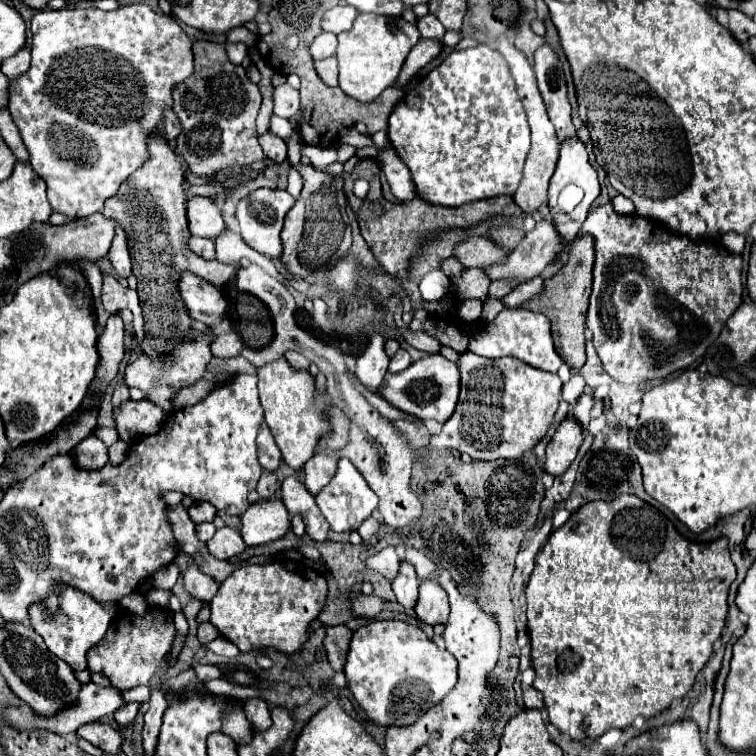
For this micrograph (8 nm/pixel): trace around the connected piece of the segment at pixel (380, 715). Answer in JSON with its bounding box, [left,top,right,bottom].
[344,620,456,726]

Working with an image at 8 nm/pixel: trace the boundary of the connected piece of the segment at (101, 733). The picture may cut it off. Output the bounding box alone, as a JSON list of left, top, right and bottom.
[78,722,124,754]

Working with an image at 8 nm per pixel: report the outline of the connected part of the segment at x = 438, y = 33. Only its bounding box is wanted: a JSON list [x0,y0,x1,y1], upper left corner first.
[416,12,446,40]

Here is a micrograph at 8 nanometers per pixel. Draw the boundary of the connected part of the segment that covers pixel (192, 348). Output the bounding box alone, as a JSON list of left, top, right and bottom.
[126,334,212,412]

